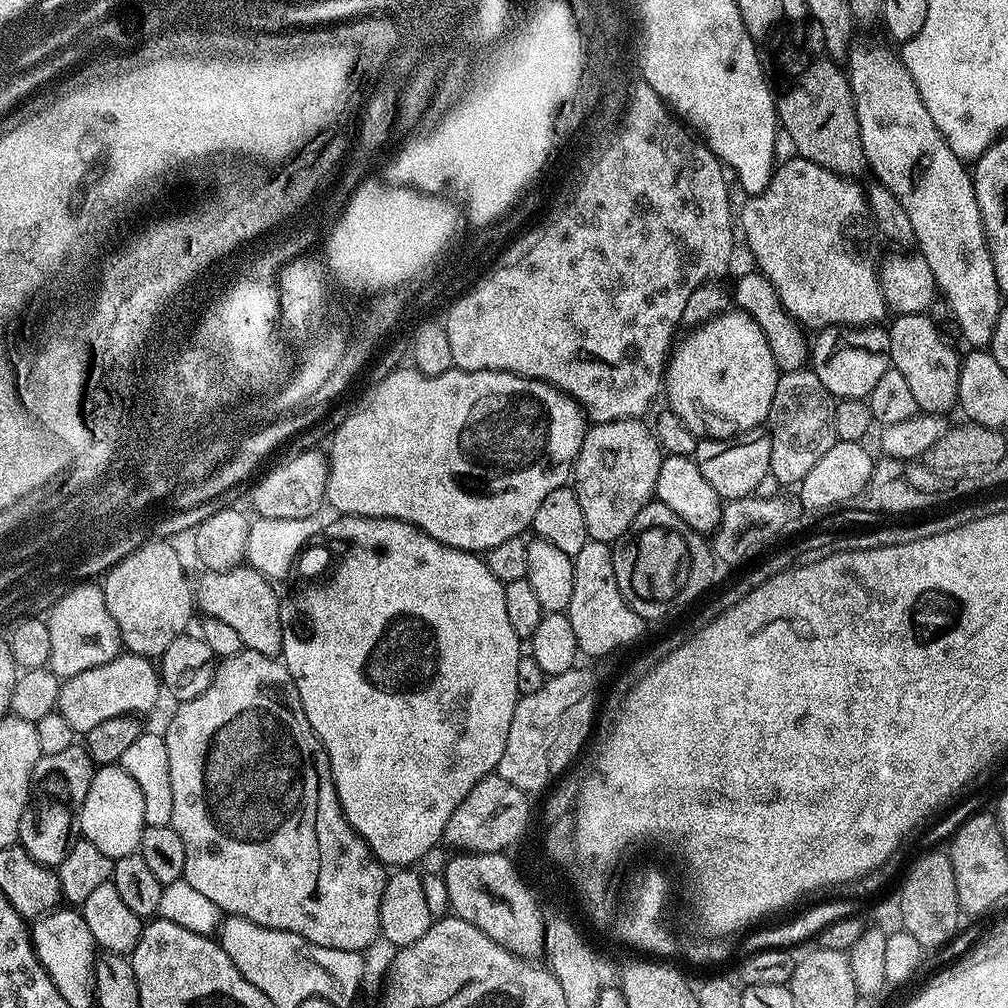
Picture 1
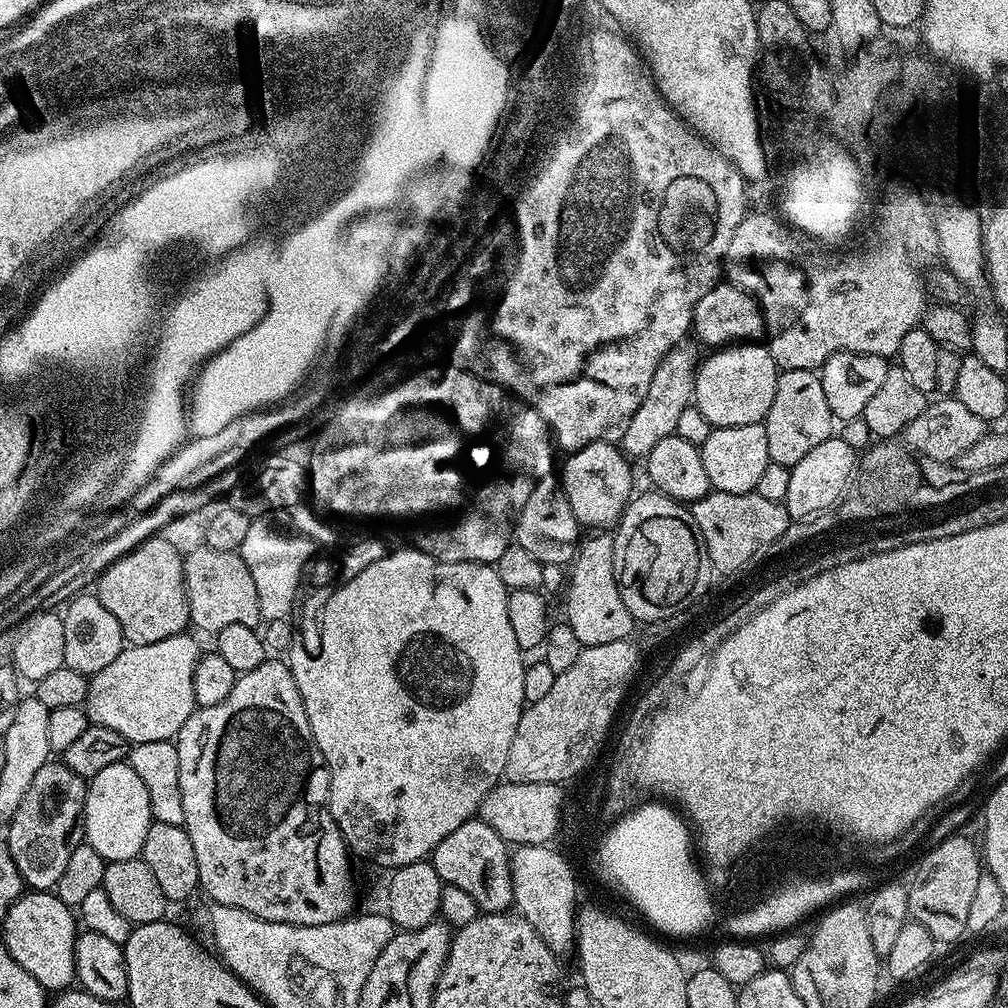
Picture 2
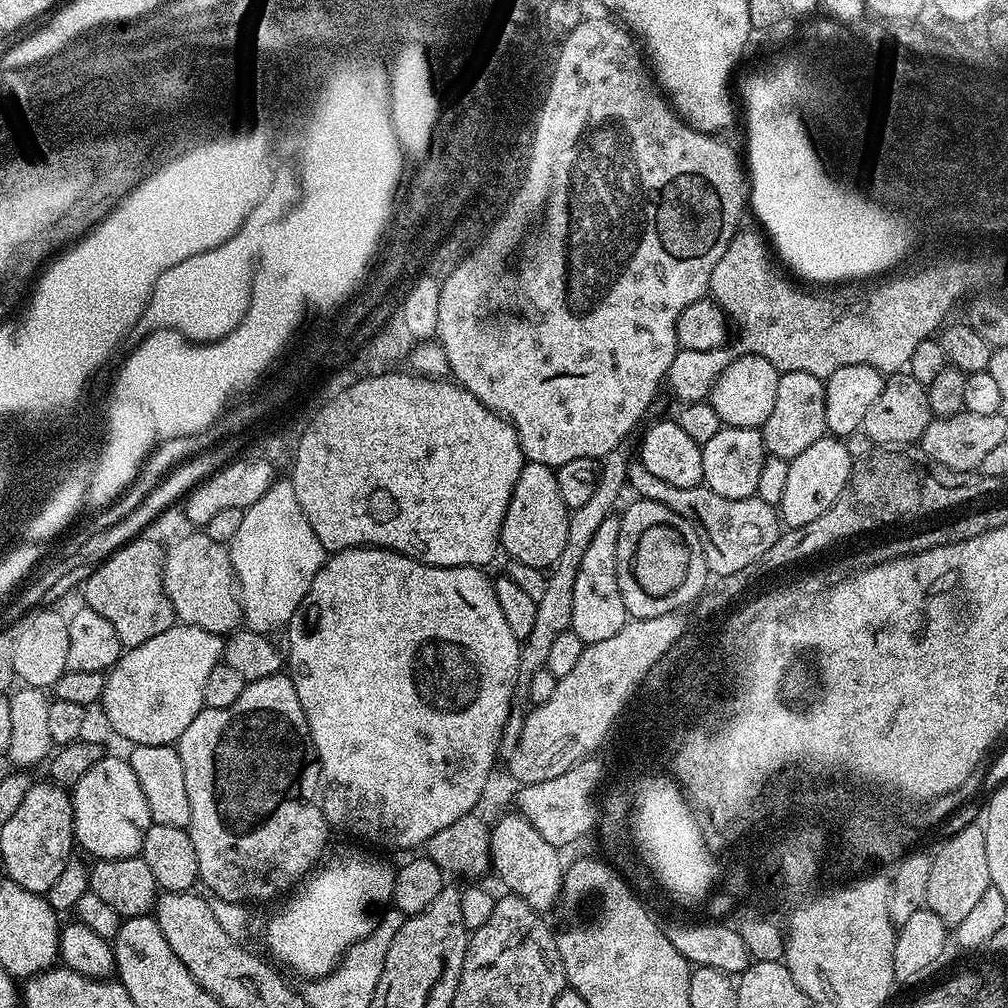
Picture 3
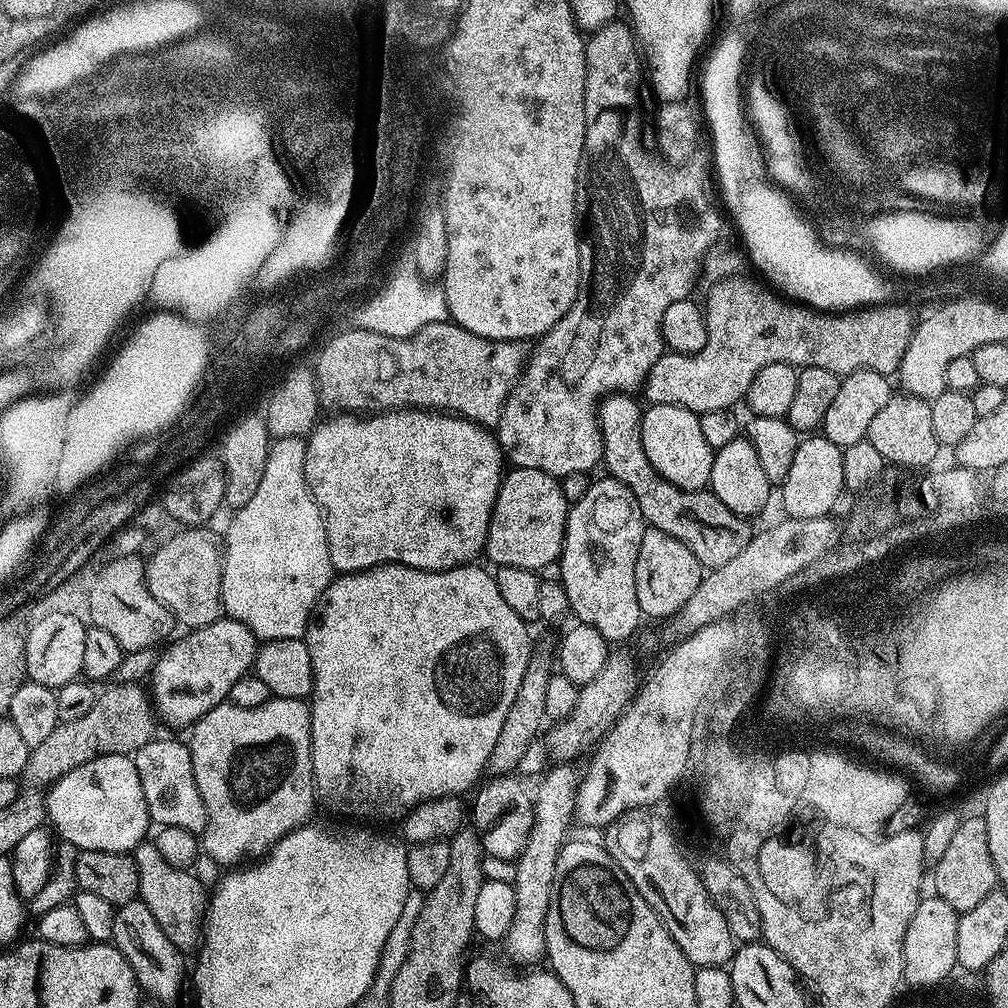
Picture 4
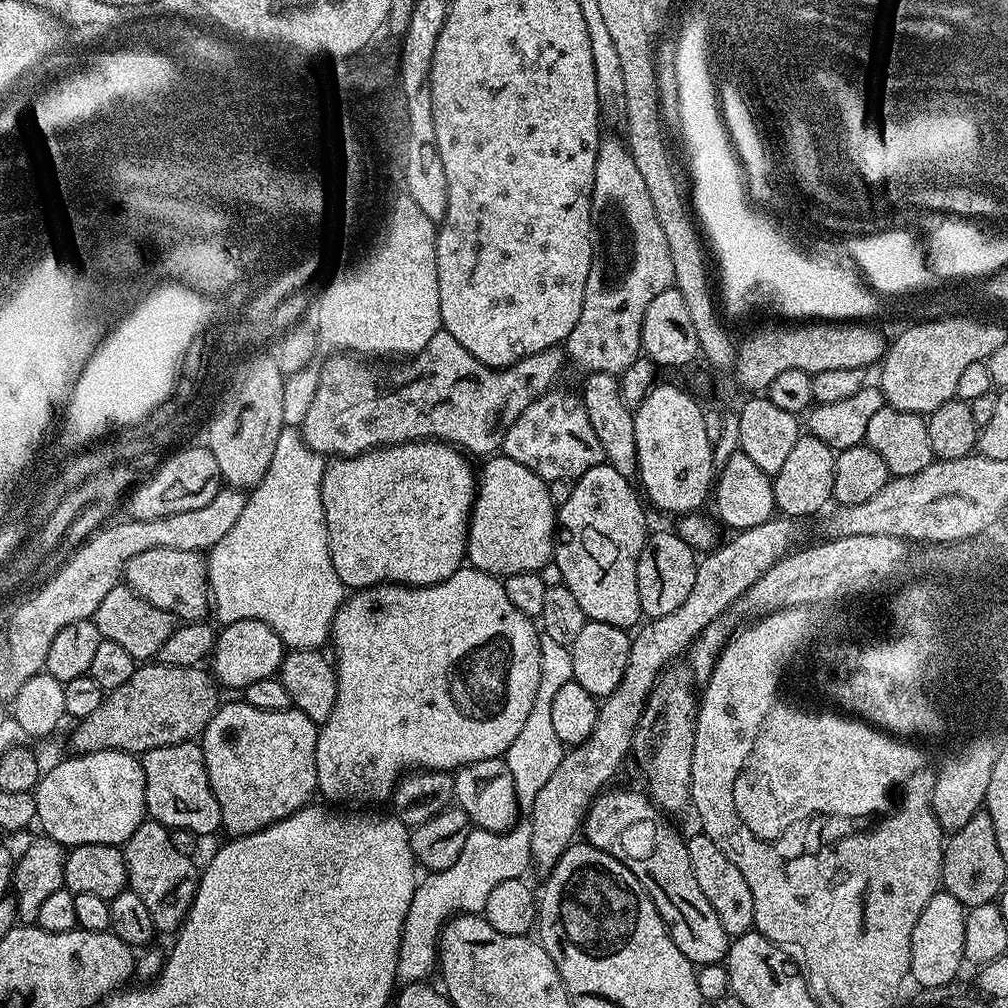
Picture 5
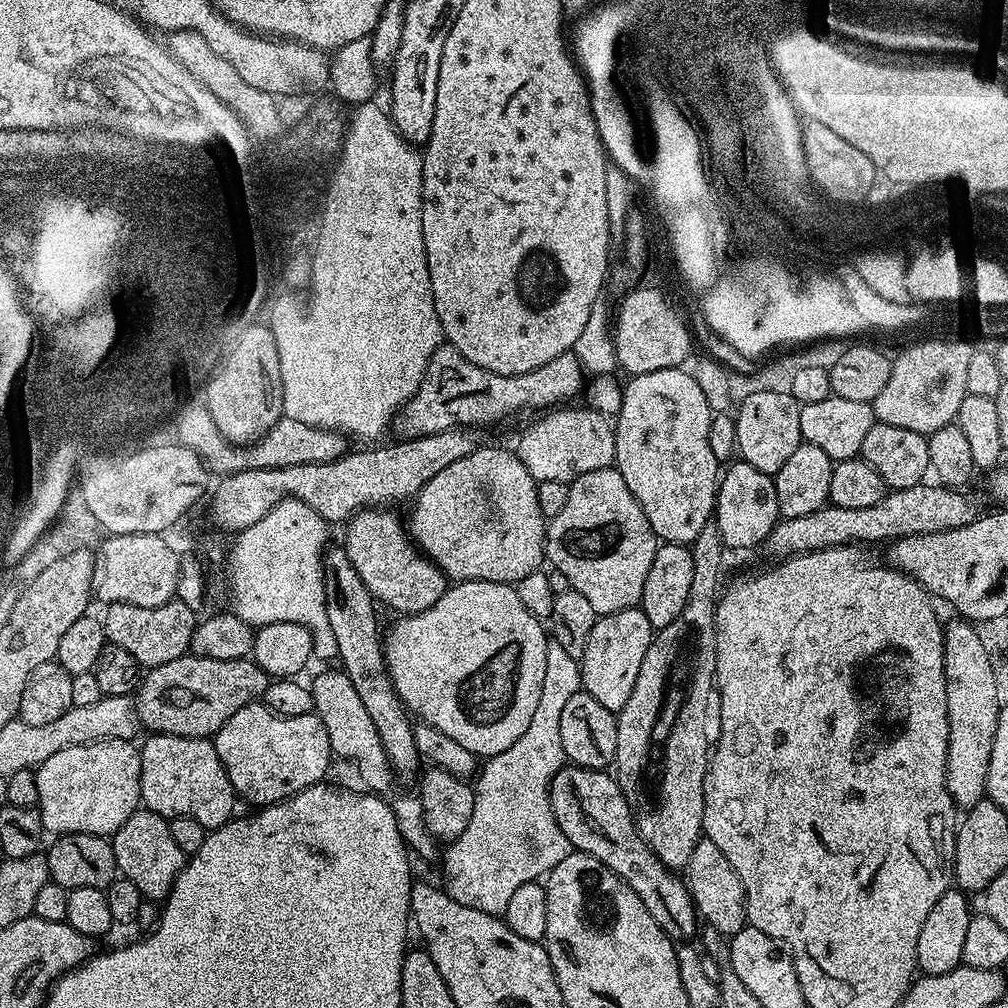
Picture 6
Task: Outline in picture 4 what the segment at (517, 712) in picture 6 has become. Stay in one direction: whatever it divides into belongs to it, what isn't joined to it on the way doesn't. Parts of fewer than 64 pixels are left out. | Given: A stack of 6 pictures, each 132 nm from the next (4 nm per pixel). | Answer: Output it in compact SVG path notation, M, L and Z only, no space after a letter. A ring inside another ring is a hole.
M470 563L445 572L427 572L405 564L379 564L361 572L337 575L320 595L302 639L310 652L312 667L312 778L316 781L316 794L323 807L325 804L330 811L349 816L352 820L396 822L420 804L441 800L444 796L463 797L464 792L472 787L475 789L481 783L480 775L485 775L490 750L494 750L494 742L498 742L502 722L506 722L506 713L518 695L522 674L526 674L526 662L530 662L532 657L534 640L528 637L529 625L526 621L518 618L518 614L514 614L514 610L510 610L509 604L502 599L495 575L476 567L480 566Z

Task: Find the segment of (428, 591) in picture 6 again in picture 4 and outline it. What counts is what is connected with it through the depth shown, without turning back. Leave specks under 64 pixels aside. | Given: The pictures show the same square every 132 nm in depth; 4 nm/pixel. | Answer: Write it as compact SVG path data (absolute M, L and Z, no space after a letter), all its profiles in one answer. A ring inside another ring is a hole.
M411 406L380 410L375 414L336 414L333 420L328 420L325 424L324 422L325 420L317 423L307 437L304 445L304 473L308 489L324 515L330 562L337 573L361 572L367 568L376 568L379 564L405 564L427 572L445 572L479 561L479 556L484 552L484 544L488 541L488 527L494 502L498 498L500 482L506 471L506 457L500 451L500 442L487 427L455 414L445 414L439 410L421 410Z

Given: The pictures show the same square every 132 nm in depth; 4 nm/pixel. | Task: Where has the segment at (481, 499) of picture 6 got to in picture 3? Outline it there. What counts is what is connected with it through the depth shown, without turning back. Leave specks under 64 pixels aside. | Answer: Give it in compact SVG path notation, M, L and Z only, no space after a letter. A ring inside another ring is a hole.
M525 463L518 474L510 506L506 506L506 518L502 518L500 548L503 555L505 552L508 558L526 566L551 569L566 547L569 515L570 510L566 502L562 502L562 494L558 491L555 471L544 464Z

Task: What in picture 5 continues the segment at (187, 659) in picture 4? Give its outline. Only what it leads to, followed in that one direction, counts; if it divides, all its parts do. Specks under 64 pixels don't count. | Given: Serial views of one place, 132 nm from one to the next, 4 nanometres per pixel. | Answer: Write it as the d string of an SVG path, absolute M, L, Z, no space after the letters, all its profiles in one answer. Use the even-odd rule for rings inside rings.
M239 620L219 629L216 647L210 657L210 671L216 683L225 689L243 690L250 686L250 682L262 682L262 678L276 676L284 661L285 651L282 638L278 638L278 634L274 634L266 622Z

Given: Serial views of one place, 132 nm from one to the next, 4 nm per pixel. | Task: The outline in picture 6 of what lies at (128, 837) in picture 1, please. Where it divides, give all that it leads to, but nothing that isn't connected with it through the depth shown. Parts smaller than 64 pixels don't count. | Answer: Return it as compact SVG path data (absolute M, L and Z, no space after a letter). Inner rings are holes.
M132 740L75 744L50 754L35 769L40 817L48 834L81 832L111 837L141 807L140 749Z

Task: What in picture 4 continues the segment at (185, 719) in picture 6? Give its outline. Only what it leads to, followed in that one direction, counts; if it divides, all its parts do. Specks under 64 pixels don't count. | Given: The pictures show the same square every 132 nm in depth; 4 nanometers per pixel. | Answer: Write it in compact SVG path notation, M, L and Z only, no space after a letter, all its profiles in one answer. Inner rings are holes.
M113 683L111 687L97 695L90 714L85 714L82 718L76 719L75 722L60 722L56 724L54 730L50 730L49 736L44 741L38 742L38 746L30 749L22 777L23 783L29 789L47 790L56 781L62 779L63 776L70 774L70 770L78 770L78 766L82 766L94 758L135 754L139 748L146 746L146 742L154 739L154 732L152 732L154 710L150 705L150 698L145 689L143 692L143 687L140 684Z

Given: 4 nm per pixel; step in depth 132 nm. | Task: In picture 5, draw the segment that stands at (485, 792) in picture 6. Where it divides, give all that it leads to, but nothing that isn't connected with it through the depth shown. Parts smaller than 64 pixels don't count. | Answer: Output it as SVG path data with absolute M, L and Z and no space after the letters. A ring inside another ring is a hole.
M541 635L540 638L540 673L538 674L538 694L534 698L534 706L530 706L530 715L526 717L526 726L518 733L518 738L510 742L506 753L508 769L514 778L516 800L521 809L531 809L532 803L538 798L542 786L546 786L554 770L558 770L558 762L562 762L566 746L558 738L552 724L551 711L554 694L558 694L561 686L566 686L574 674L572 649L562 642L554 642L554 638ZM517 823L516 827L508 829L507 832L491 832L485 828L473 827L466 838L466 846L462 850L462 854L458 858L458 862L454 862L454 866L450 866L450 870L442 870L441 872L428 872L427 875L417 883L414 890L414 898L410 898L410 910L406 910L406 922L402 926L402 938L400 939L400 949L398 950L398 966L396 967L396 979L401 985L419 984L429 979L428 975L433 975L434 965L438 960L438 937L446 923L446 921L457 914L480 914L483 913L486 902L490 899L490 890L494 890L494 886L499 886L501 882L510 882L511 880L519 880L525 874L524 871L530 868L532 864L532 830L527 823Z

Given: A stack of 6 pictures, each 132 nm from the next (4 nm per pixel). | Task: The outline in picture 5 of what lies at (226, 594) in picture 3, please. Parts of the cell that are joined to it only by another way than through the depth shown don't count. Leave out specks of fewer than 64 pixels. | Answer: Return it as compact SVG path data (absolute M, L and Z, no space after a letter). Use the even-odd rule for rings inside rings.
M150 549L145 550L124 567L123 579L146 602L166 610L180 622L200 622L210 612L208 562L194 550Z

